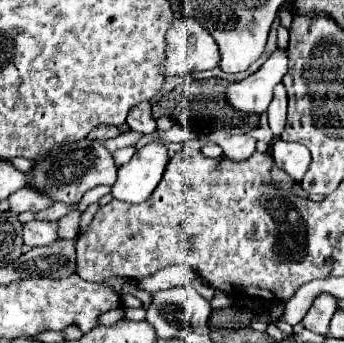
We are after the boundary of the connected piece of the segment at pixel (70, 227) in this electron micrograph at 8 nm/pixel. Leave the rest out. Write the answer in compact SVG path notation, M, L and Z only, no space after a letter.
M73 210L57 221L59 226L59 237L62 239L73 239L78 236L81 212Z

